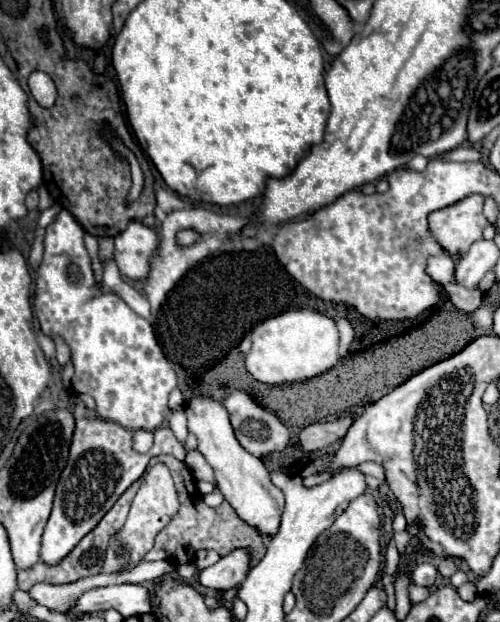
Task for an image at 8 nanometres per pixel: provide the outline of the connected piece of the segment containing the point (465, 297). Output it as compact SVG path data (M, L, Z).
M448 283L444 285L444 291L448 293L450 301L464 313L476 311L480 307L480 289L464 289L462 285Z

